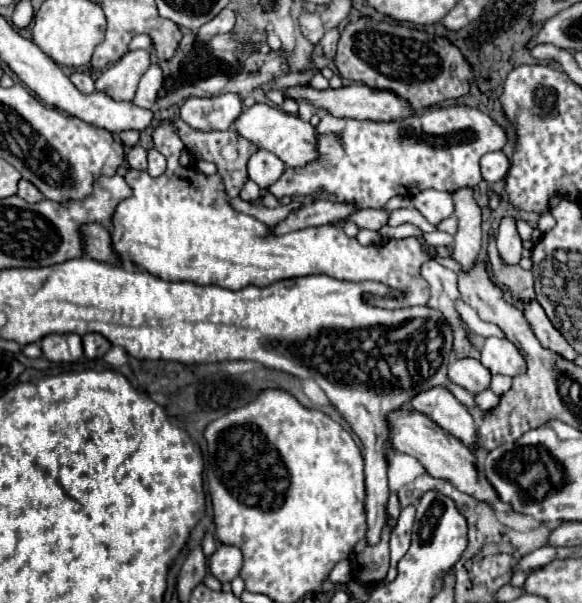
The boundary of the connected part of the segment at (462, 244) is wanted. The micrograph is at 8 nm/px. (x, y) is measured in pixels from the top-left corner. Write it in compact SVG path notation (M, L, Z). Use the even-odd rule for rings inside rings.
M471 188L453 192L455 214L459 218L459 230L453 242L453 256L463 268L471 268L481 250L481 210L473 200Z

